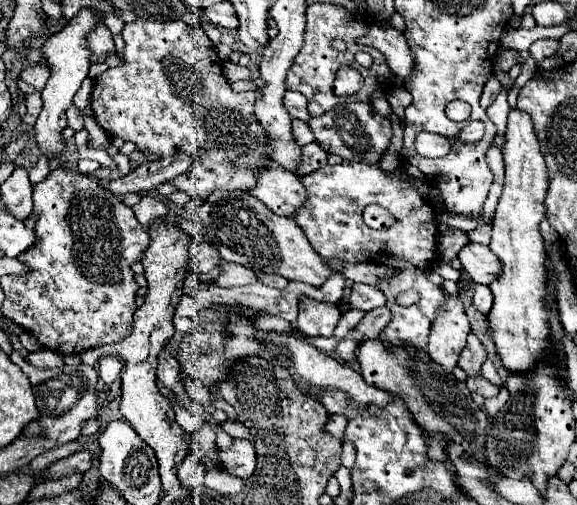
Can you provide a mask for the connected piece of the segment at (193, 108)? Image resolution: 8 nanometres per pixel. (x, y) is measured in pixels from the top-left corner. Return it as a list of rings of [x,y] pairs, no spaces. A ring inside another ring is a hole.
[[[137,18],[135,22],[123,26],[121,38],[125,40],[123,64],[117,68],[109,68],[101,76],[97,76],[91,94],[93,116],[107,132],[107,136],[131,140],[139,146],[141,152],[157,156],[197,152],[199,158],[193,168],[187,170],[187,174],[181,174],[171,180],[177,190],[187,192],[191,198],[205,200],[215,188],[249,192],[255,186],[255,170],[265,168],[269,164],[263,128],[255,122],[253,116],[253,104],[259,92],[249,90],[237,94],[231,90],[229,82],[223,76],[221,60],[215,52],[215,46],[211,44],[201,26],[190,26],[181,20],[159,22]],[[213,148],[217,148],[217,154],[207,154]]]

